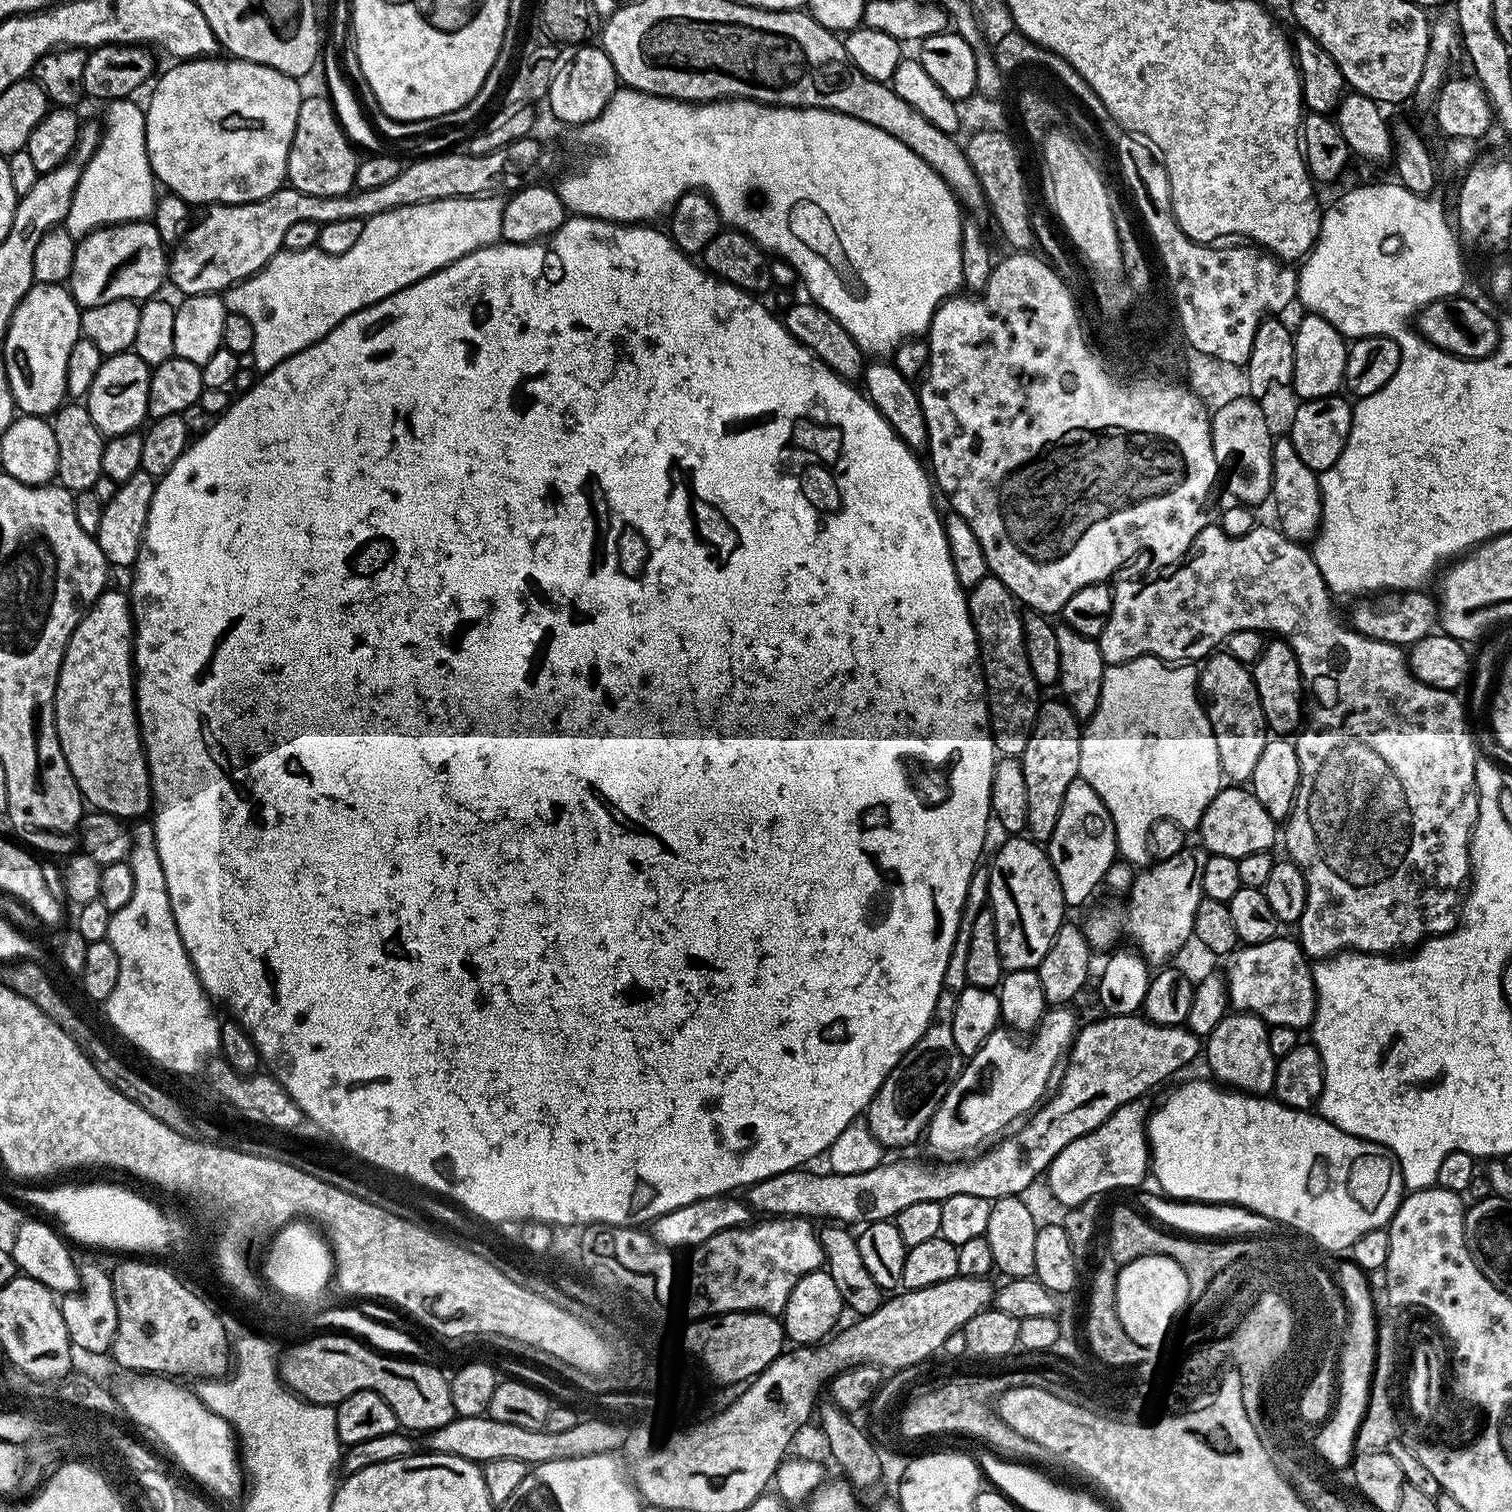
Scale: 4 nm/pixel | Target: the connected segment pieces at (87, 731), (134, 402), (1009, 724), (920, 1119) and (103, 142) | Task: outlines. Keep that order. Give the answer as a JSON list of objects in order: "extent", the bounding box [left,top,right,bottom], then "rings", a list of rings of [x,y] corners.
[{"extent":[56,590,153,818],"rings":[[[111,590],[101,592],[72,632],[56,683],[56,733],[62,746],[62,754],[66,758],[66,766],[70,766],[70,774],[74,774],[74,782],[80,787],[80,795],[95,811],[119,818],[144,818],[153,807],[148,759],[144,757],[140,719],[136,717],[133,639],[134,621],[129,593]]]},{"extent":[86,350,152,438],"rings":[[[129,350],[104,357],[88,391],[86,407],[90,418],[94,418],[94,426],[98,426],[105,438],[135,432],[149,419],[148,395],[151,377],[152,368],[146,362],[142,362],[142,358],[138,358],[136,352]]]},{"extent":[966,574,1042,758],"rings":[[[991,574],[984,576],[978,586],[967,589],[966,599],[980,647],[980,667],[988,694],[992,740],[1000,756],[1019,758],[1026,750],[1026,742],[1032,737],[1042,703],[1042,689],[1030,671],[1030,658],[1026,658],[1024,612],[1012,592]]]},{"extent":[866,923,971,1150],"rings":[[[961,923],[960,933],[952,947],[952,953],[946,966],[944,986],[940,989],[940,997],[936,1003],[936,1015],[922,1038],[910,1051],[896,1063],[894,1070],[882,1082],[866,1109],[868,1129],[878,1138],[878,1142],[888,1150],[900,1148],[903,1144],[912,1144],[925,1135],[932,1115],[938,1110],[942,1098],[950,1090],[953,1082],[959,1078],[966,1063],[958,1046],[954,1046],[954,1030],[952,1019],[960,991],[969,987],[966,978],[966,954],[970,946],[971,923]]]},{"extent":[62,102,154,237],"rings":[[[112,102],[107,105],[108,113],[102,119],[100,145],[84,168],[62,225],[74,237],[85,236],[92,229],[104,228],[107,224],[148,220],[153,215],[154,177],[146,150],[144,108],[128,103],[132,102]]]}]

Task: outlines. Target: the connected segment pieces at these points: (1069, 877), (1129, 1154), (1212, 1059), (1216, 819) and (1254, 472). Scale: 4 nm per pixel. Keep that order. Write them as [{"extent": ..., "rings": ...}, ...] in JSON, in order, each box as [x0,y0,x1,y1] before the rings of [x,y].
[{"extent":[1046,778,1118,905],"rings":[[[1078,778],[1074,782],[1070,782],[1070,786],[1066,786],[1058,822],[1054,826],[1054,834],[1046,841],[1046,848],[1064,895],[1065,905],[1086,903],[1091,898],[1092,891],[1103,885],[1104,875],[1111,869],[1111,864],[1118,859],[1114,822],[1102,802],[1102,798],[1098,798],[1098,794],[1094,794],[1094,786],[1090,786],[1090,782]]]},{"extent":[1046,1103,1150,1210],"rings":[[[1143,1103],[1124,1104],[1102,1126],[1074,1138],[1048,1167],[1046,1181],[1052,1196],[1067,1210],[1086,1202],[1091,1196],[1103,1197],[1115,1188],[1136,1188],[1150,1172],[1150,1149],[1146,1131],[1146,1108]]]},{"extent":[1202,1011,1278,1096],"rings":[[[1229,1011],[1214,1026],[1202,1044],[1202,1056],[1208,1059],[1211,1075],[1223,1087],[1237,1092],[1250,1092],[1253,1096],[1268,1096],[1276,1086],[1276,1062],[1278,1057],[1270,1050],[1269,1025],[1252,1012]]]},{"extent":[1198,786,1278,860],"rings":[[[1224,786],[1210,802],[1210,806],[1206,806],[1200,819],[1198,835],[1199,843],[1211,855],[1240,860],[1246,854],[1269,851],[1275,840],[1277,843],[1278,824],[1270,818],[1270,814],[1266,814],[1262,802],[1258,802],[1258,798],[1247,787]]]},{"extent":[1211,395,1272,506],"rings":[[[1251,395],[1225,400],[1211,413],[1212,445],[1216,459],[1226,462],[1228,492],[1241,505],[1257,506],[1272,495],[1272,442],[1268,416],[1259,399]]]}]

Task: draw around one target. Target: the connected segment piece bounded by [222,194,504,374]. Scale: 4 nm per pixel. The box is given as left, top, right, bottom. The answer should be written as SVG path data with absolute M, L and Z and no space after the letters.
M492 194L395 208L364 221L358 242L354 242L346 254L326 254L317 247L297 252L277 252L264 268L259 268L247 280L241 280L223 293L224 306L229 312L242 314L242 318L250 318L250 326L254 326L254 346L250 359L256 363L257 373L263 374L274 370L274 366L286 358L323 340L330 330L334 330L334 326L338 326L350 314L368 308L382 298L442 270L447 264L453 264L474 250L497 243L500 240L503 213L504 200Z

